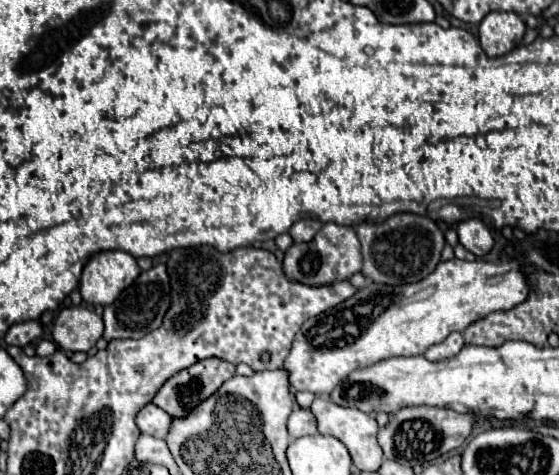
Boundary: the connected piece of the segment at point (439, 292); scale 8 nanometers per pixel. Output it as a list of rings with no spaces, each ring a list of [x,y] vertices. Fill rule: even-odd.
[[[449,259],[439,261],[433,273],[417,283],[405,285],[381,285],[381,283],[367,283],[363,289],[337,307],[307,319],[297,333],[291,353],[285,359],[285,369],[291,373],[291,385],[297,391],[311,391],[313,395],[329,395],[341,381],[349,377],[355,369],[365,369],[377,361],[397,357],[397,355],[423,355],[431,345],[443,341],[451,331],[463,331],[471,321],[485,317],[491,311],[511,309],[527,299],[529,285],[527,277],[521,271],[519,261],[505,261],[505,263],[487,263],[481,259],[475,261],[461,261]]]

